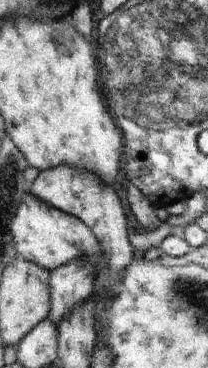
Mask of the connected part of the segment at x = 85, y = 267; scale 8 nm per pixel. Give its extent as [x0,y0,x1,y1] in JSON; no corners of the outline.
[50,258,94,326]

